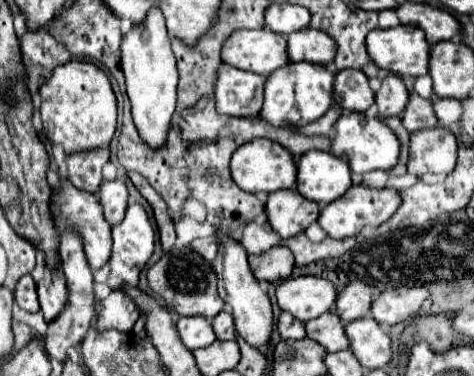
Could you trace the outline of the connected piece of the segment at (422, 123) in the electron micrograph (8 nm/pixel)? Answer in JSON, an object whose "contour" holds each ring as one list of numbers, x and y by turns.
{"contour":[[410,94,410,102,404,110,402,124,410,134,418,132,418,130,428,130,428,128,438,126,438,120,434,116,430,100,420,98,418,94]]}

